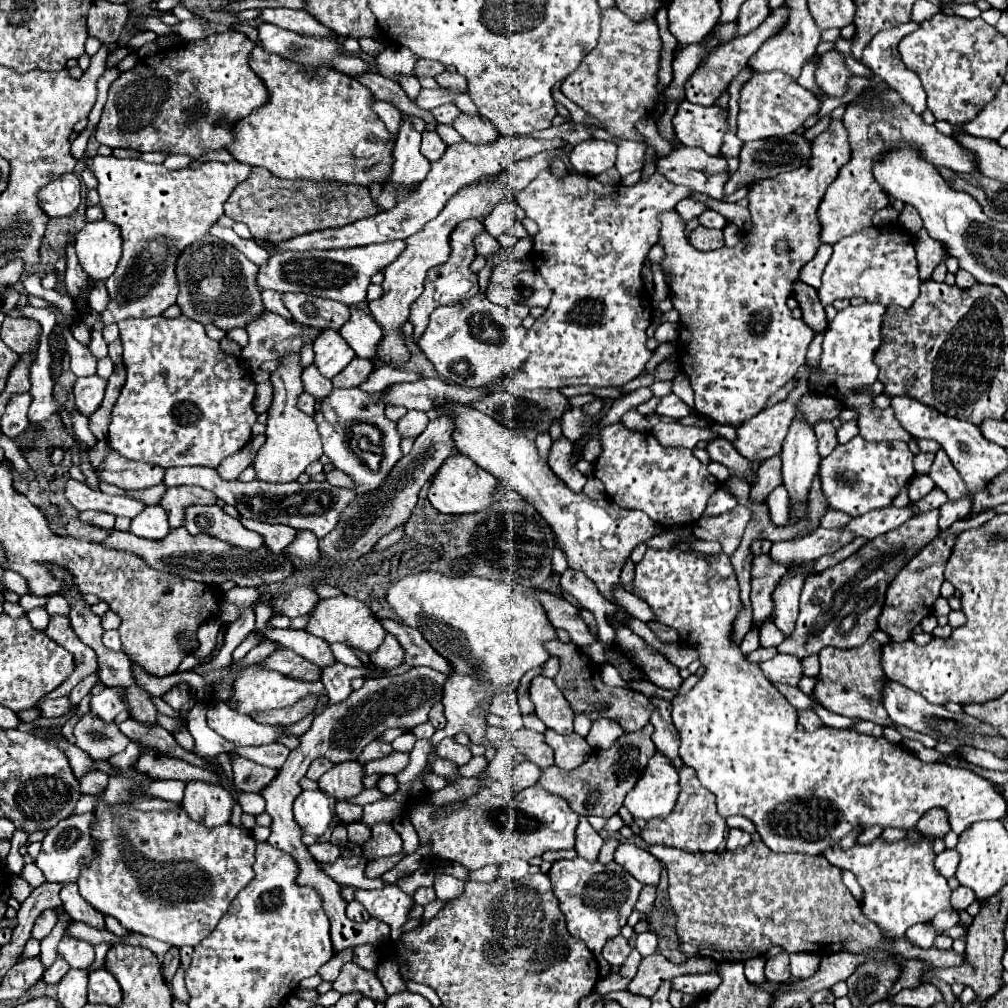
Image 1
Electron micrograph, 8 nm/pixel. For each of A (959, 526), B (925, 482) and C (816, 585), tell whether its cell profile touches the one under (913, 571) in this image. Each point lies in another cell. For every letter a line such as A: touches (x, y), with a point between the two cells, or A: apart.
A: touches (945, 538)
B: apart
C: touches (894, 577)

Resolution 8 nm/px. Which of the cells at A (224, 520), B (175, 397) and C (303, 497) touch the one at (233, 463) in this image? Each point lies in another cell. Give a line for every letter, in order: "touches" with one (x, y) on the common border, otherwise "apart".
A: apart
B: touches (236, 452)
C: touches (222, 477)

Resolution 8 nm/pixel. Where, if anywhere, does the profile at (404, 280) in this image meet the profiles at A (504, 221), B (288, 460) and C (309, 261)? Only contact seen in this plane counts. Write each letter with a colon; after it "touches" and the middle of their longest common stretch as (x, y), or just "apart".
A: touches (496, 207)
B: apart
C: touches (397, 256)

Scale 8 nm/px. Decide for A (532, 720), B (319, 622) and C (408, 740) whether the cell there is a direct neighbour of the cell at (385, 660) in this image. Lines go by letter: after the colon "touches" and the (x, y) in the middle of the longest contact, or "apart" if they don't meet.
A: apart
B: touches (379, 646)
C: apart

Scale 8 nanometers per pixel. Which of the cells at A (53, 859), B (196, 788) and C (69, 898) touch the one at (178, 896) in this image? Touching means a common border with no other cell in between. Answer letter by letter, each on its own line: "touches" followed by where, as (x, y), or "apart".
A: touches (98, 845)
B: touches (200, 823)
C: touches (88, 900)

